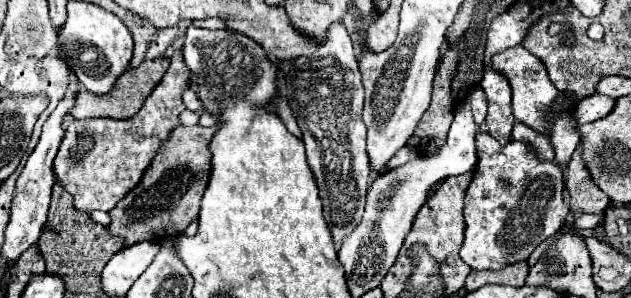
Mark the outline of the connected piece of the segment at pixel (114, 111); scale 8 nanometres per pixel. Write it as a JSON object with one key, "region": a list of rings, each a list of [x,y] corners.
{"region":[[[157,57],[157,59],[151,59],[151,61],[145,59],[139,67],[127,69],[115,81],[115,87],[107,95],[91,95],[91,91],[79,91],[79,95],[75,97],[75,107],[71,107],[69,115],[73,115],[75,119],[91,119],[91,117],[129,119],[129,117],[133,117],[141,109],[145,97],[153,91],[155,83],[161,81],[161,77],[165,75],[167,67],[169,67],[169,59],[167,57]]]}

